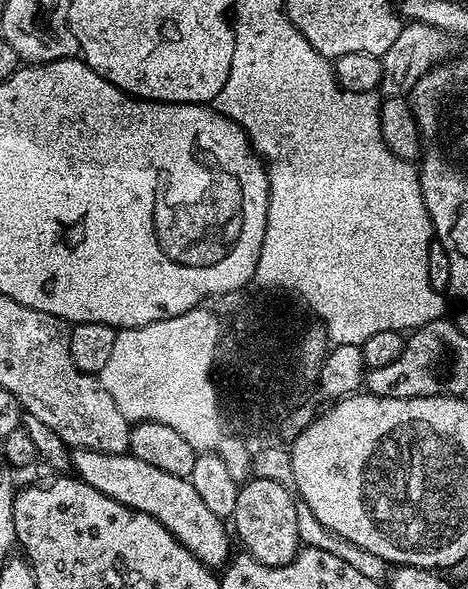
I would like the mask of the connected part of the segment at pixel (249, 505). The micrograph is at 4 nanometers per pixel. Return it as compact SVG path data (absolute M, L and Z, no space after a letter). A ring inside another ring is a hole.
M246 480L237 489L235 510L231 517L232 531L236 539L237 536L241 539L240 547L267 566L278 568L292 562L302 547L296 521L297 503L294 493L277 481Z

